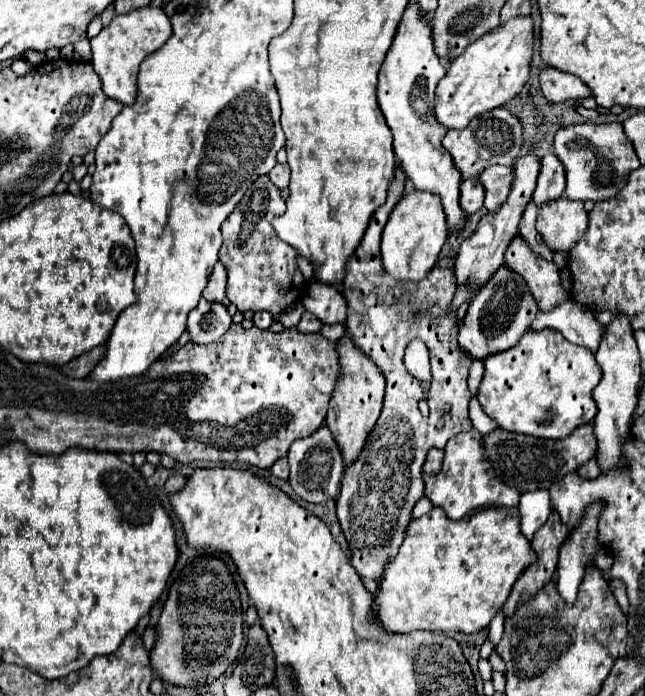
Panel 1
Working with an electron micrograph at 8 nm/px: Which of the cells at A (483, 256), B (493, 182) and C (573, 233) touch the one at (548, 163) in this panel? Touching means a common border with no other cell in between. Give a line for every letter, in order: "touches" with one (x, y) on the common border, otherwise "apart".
A: touches (536, 179)
B: apart
C: touches (550, 202)

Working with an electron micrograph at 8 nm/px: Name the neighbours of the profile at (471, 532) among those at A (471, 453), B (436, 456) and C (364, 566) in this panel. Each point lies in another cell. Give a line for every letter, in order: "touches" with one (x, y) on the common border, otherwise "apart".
A: touches (472, 511)
B: apart
C: touches (398, 550)

